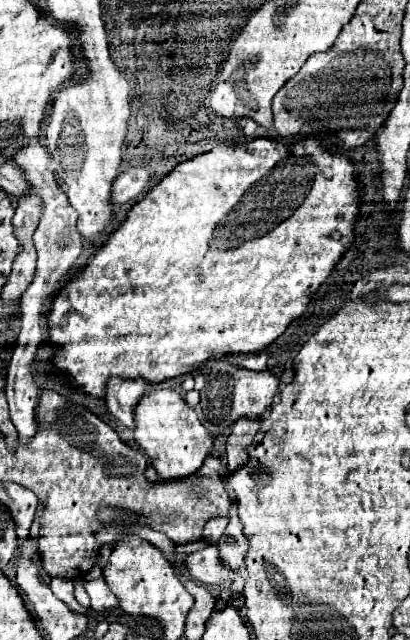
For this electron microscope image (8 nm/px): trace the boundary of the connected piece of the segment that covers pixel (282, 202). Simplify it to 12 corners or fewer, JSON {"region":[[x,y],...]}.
{"region":[[218,145],[52,301],[104,399],[266,349],[352,245],[352,161]]}

